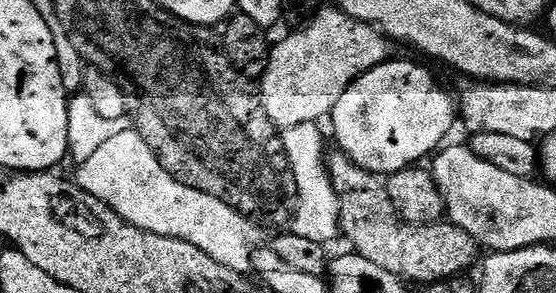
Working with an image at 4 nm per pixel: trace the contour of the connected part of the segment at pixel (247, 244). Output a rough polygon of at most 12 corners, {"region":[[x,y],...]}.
{"region":[[134,130],[74,183],[150,234],[252,272],[255,223],[175,180]]}

